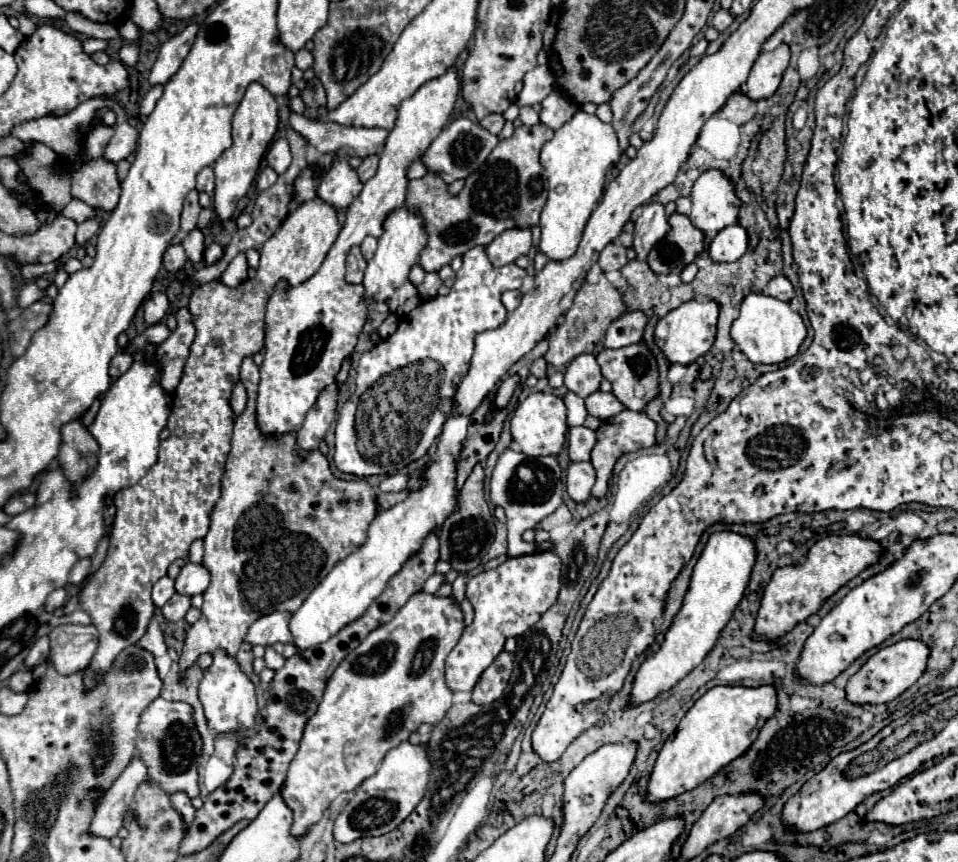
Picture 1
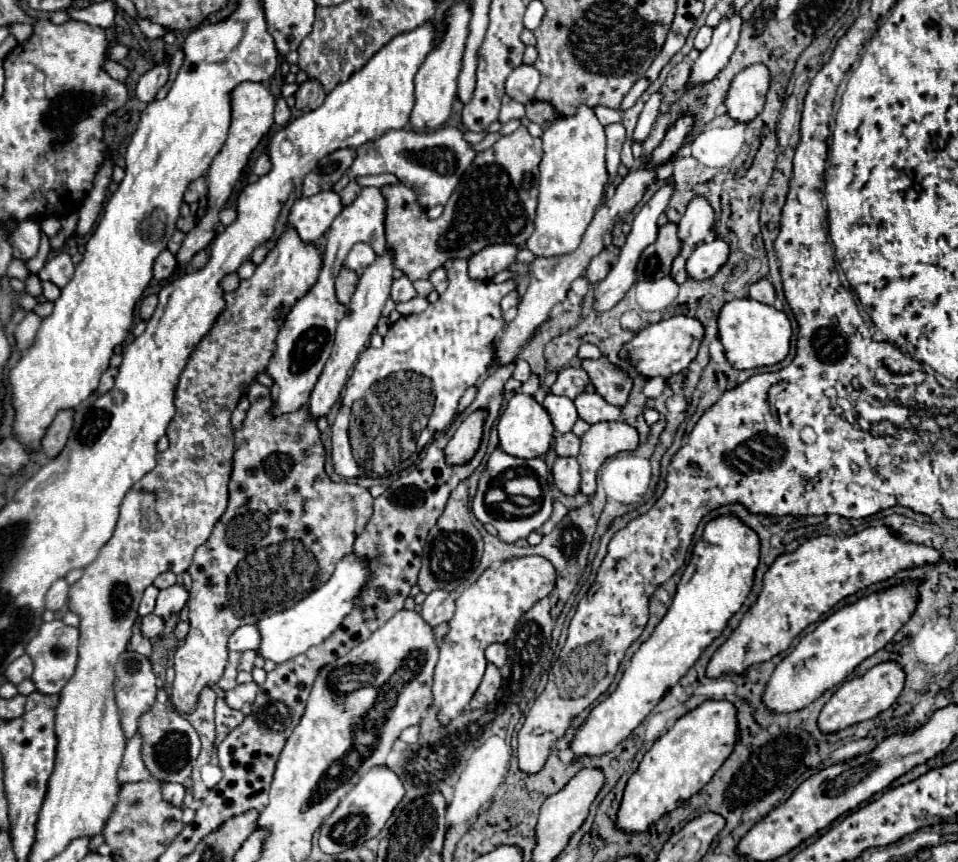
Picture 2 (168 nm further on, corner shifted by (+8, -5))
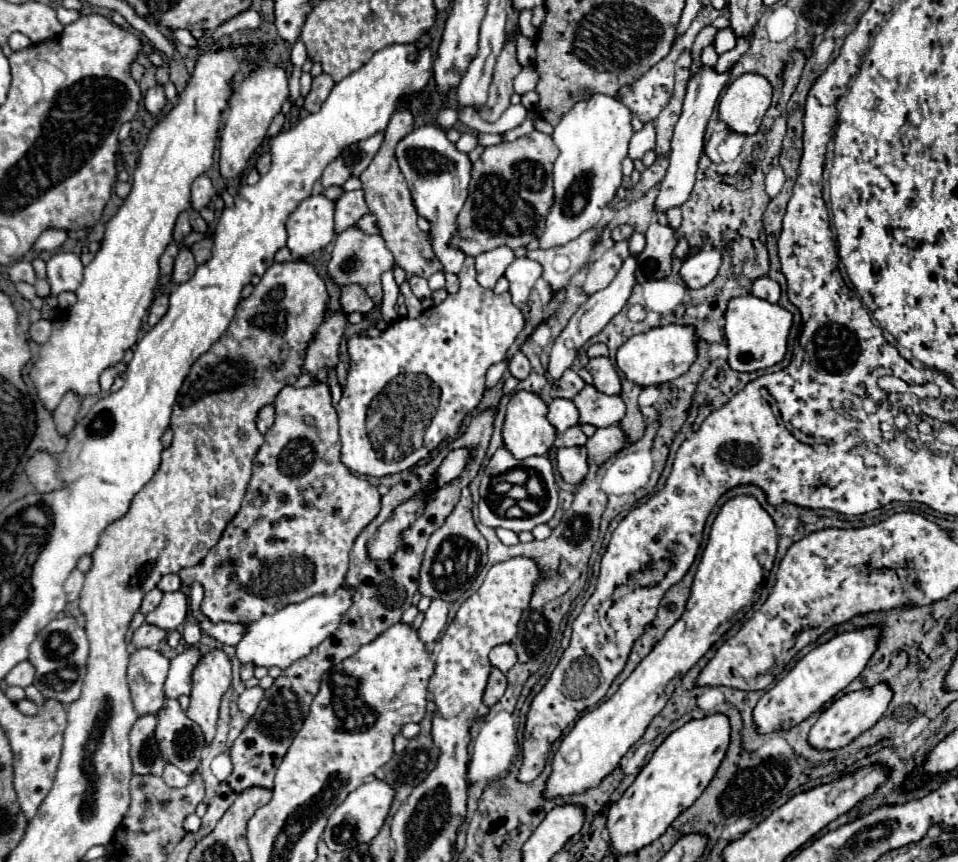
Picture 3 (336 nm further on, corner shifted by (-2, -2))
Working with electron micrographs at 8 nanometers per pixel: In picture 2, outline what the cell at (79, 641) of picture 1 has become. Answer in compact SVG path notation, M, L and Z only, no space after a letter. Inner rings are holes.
M60 619L40 625L38 635L26 647L26 653L34 663L34 673L30 679L38 693L58 695L64 687L64 681L68 681L74 675L76 661L78 661L78 639L80 639L80 631L76 627L64 625Z

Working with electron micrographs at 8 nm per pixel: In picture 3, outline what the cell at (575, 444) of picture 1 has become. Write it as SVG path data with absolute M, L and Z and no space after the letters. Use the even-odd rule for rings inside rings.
M572 426L562 434L564 446L584 446L586 444L586 434L580 430L580 426Z

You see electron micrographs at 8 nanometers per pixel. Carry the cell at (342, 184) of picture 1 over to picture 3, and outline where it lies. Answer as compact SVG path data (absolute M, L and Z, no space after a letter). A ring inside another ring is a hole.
M324 194L308 196L288 218L288 248L294 258L306 258L314 250L328 246L334 238L336 202Z

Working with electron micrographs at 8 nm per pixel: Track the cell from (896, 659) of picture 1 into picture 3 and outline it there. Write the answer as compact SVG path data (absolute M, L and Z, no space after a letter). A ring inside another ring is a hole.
M878 682L878 684L870 686L870 688L862 688L862 690L844 694L842 698L834 700L832 706L828 706L820 714L818 722L812 726L810 736L808 736L810 744L814 748L828 748L828 750L834 750L834 748L850 744L858 734L862 734L864 730L872 728L882 718L882 714L886 712L892 696L894 696L894 692L892 692L892 688L886 682Z

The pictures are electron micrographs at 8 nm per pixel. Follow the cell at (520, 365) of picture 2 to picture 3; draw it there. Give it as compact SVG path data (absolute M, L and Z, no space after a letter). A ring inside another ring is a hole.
M516 352L514 358L508 362L510 366L510 374L516 376L518 380L526 380L528 374L532 372L532 366L530 366L530 360L522 354L522 352Z

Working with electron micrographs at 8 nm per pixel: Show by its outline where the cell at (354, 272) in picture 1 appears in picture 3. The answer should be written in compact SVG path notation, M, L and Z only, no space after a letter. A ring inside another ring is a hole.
M346 284L340 288L340 306L346 314L368 312L374 306L374 300L358 284Z

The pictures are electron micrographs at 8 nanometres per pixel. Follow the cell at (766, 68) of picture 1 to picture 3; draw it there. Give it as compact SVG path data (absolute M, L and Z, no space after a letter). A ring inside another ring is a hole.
M742 74L724 92L718 104L720 120L734 132L754 134L770 108L772 86L762 74Z

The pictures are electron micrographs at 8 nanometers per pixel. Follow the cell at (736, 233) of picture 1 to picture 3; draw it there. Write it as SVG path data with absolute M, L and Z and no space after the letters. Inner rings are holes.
M708 244L708 246L700 248L694 256L690 256L682 262L680 276L684 278L688 288L702 288L716 278L720 264L722 264L720 250Z

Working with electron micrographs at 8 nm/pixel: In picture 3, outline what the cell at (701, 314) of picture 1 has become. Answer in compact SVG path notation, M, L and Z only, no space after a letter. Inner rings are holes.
M682 324L658 326L626 340L626 344L616 354L616 364L626 374L626 378L632 380L634 384L660 386L688 372L688 368L696 360L698 344L700 344L700 338L694 326L682 326Z

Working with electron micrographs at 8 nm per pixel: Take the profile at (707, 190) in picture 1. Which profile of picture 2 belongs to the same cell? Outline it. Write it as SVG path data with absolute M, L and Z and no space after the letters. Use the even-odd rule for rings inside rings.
M696 197L690 201L686 213L678 223L678 237L686 245L698 245L710 233L714 221L714 211L704 197Z

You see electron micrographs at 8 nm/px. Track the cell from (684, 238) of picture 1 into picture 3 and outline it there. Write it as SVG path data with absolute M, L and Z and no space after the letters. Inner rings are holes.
M652 222L646 230L646 248L638 256L636 280L666 278L672 272L672 252L678 244L676 232L670 226L660 226Z

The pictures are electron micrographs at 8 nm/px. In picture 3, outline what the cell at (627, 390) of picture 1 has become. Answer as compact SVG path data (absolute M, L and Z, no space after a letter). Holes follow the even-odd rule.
M592 358L586 366L594 376L594 386L604 394L620 394L620 376L610 358Z

